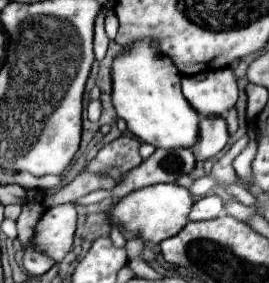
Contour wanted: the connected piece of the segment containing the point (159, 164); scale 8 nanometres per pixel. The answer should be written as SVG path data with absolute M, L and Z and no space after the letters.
M156 149L146 161L142 161L136 169L128 171L124 179L112 191L98 190L78 199L77 204L87 205L100 202L106 198L124 197L130 191L156 185L156 183L176 183L178 177L190 175L196 167L196 159L190 149Z

